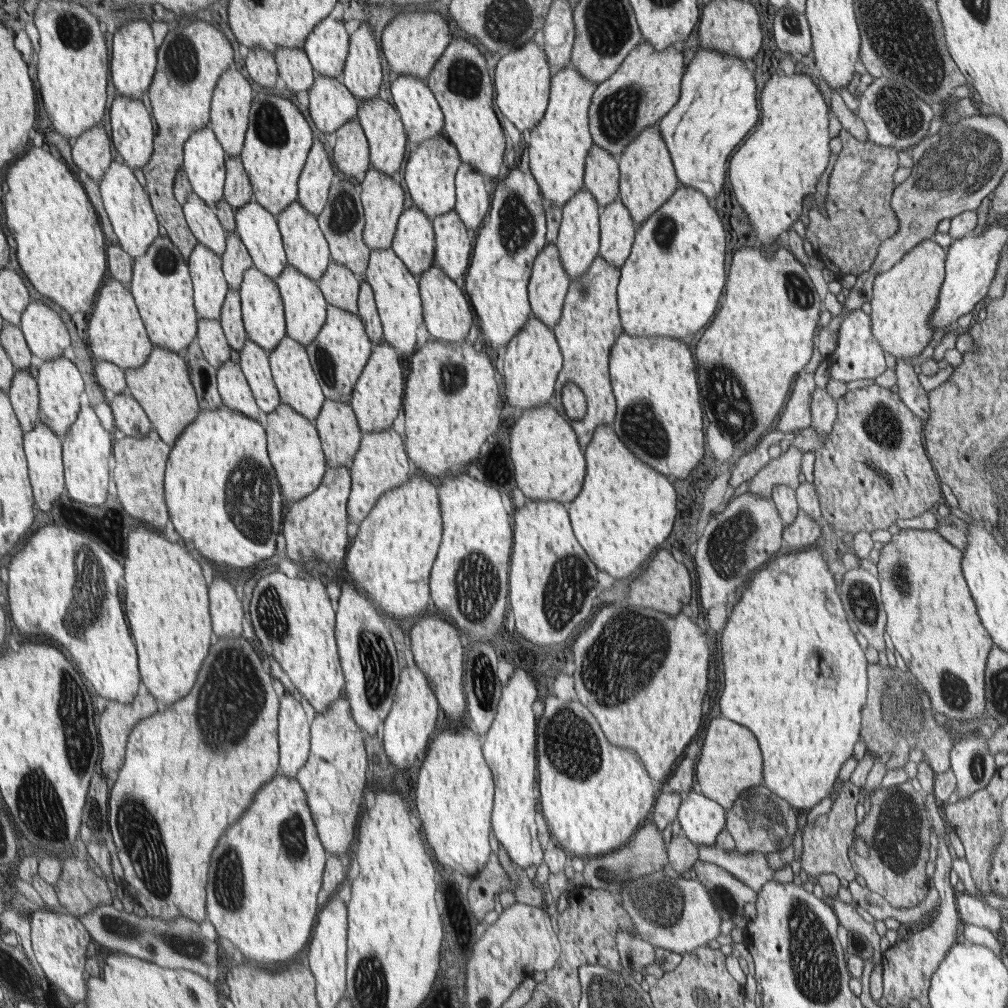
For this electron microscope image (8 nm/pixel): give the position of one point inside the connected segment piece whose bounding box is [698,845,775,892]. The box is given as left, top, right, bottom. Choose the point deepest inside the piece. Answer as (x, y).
(752, 869)

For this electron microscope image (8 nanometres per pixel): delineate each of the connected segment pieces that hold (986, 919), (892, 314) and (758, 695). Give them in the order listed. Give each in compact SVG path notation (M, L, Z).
M963 894L957 898L959 918L965 924L976 924L982 928L988 928L999 936L1003 920L1002 911L988 905L974 894Z
M932 239L919 242L909 250L901 259L890 268L880 273L873 283L873 295L869 302L872 306L870 312L870 330L877 344L884 352L890 353L896 360L910 362L917 358L932 341L934 328L932 328L931 314L935 311L938 295L945 279L945 258L947 248Z
M811 546L796 554L779 555L768 566L761 567L753 575L748 588L744 589L740 601L734 601L729 608L730 619L727 620L722 634L722 664L724 664L724 692L720 696L722 716L740 723L748 728L759 739L760 750L763 751L763 780L770 790L775 791L788 802L789 806L800 809L816 807L830 795L834 782L842 764L853 756L852 749L861 736L862 709L868 692L869 671L871 666L866 661L862 648L856 641L856 631L851 626L842 606L837 582L830 573L826 560L822 557L822 549Z

